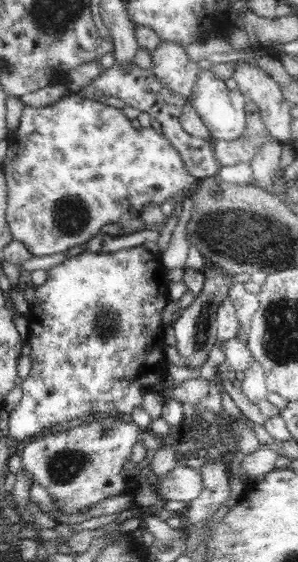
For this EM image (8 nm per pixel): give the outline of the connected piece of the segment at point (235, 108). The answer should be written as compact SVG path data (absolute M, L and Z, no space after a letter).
M206 65L198 71L198 77L192 91L194 99L192 103L212 137L224 142L232 142L233 139L240 138L247 127L245 96L237 89L230 91L226 83L214 75Z

